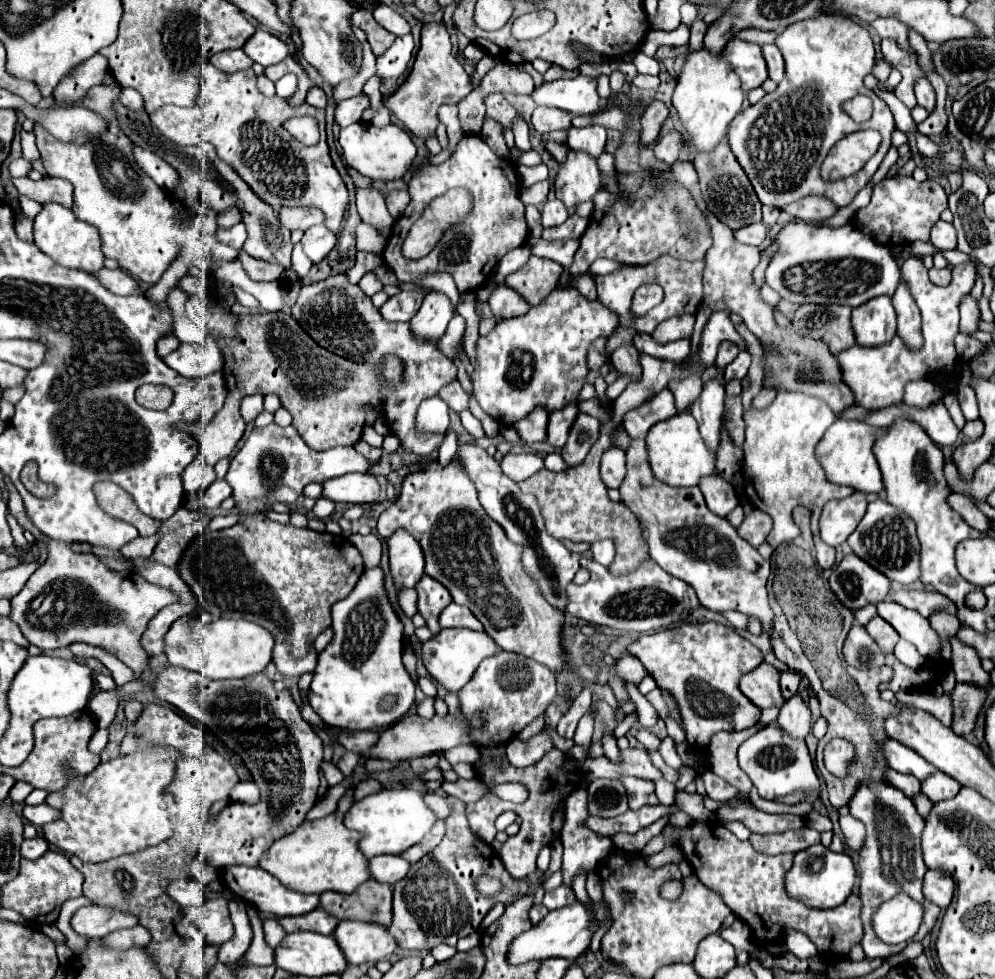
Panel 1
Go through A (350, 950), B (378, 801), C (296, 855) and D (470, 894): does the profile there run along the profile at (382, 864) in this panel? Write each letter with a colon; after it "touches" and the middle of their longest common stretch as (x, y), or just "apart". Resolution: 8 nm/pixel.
A: apart
B: touches (385, 853)
C: touches (368, 869)
D: touches (404, 876)

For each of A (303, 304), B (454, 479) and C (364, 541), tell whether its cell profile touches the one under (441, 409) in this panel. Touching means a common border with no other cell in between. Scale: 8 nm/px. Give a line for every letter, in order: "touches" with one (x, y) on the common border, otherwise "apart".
A: touches (416, 416)
B: apart
C: apart

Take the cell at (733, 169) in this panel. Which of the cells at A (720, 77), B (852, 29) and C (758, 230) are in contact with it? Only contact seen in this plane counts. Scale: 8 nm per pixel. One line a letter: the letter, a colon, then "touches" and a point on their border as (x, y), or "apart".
A: touches (714, 150)
B: touches (744, 172)
C: touches (747, 225)

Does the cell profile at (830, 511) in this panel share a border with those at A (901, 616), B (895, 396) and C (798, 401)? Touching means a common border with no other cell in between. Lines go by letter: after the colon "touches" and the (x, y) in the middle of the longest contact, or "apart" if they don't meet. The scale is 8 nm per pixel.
A: apart
B: apart
C: touches (819, 519)

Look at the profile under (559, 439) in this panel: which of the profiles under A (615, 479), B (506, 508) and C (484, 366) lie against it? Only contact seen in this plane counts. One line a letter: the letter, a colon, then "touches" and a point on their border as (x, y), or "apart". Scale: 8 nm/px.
A: apart
B: apart
C: touches (562, 408)

